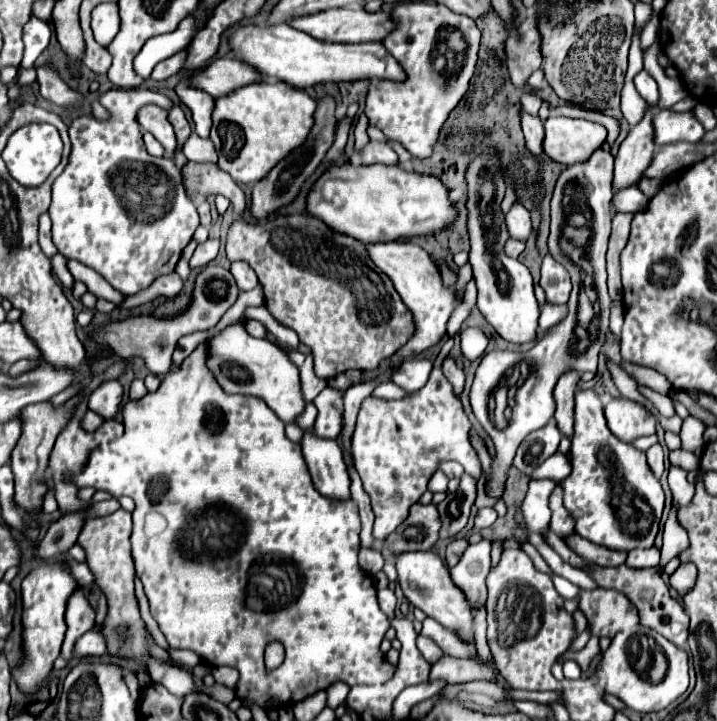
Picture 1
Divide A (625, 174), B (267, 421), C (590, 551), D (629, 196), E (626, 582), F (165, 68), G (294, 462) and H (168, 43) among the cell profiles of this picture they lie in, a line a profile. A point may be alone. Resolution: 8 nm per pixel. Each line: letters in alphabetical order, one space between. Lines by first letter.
A
B G
C
D
E
F
H

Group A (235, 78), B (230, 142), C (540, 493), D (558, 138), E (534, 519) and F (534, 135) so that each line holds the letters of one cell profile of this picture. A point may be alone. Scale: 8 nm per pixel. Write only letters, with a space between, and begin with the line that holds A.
A
B
C E
D
F

